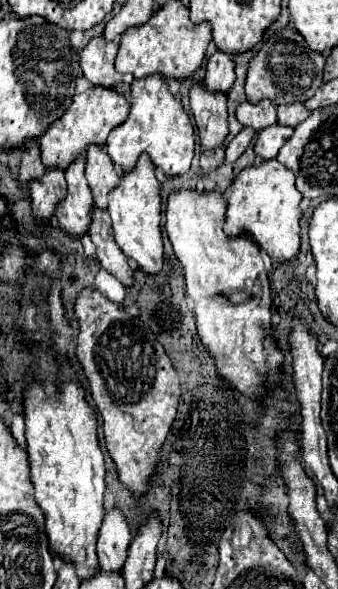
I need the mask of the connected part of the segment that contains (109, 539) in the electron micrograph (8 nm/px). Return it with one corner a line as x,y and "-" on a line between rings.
112,508
104,514
104,524
98,538
98,560
100,568
106,572
120,572
126,562
126,552
130,546
130,530
124,520
124,514
118,508

